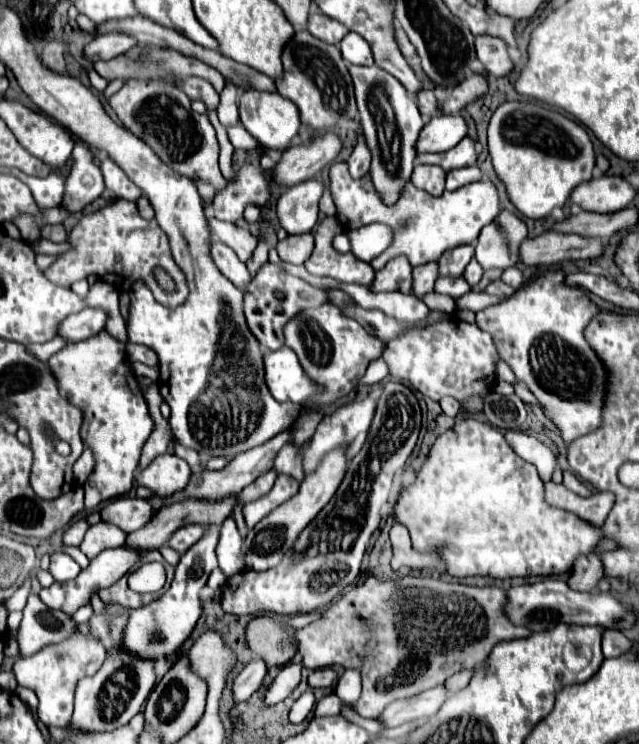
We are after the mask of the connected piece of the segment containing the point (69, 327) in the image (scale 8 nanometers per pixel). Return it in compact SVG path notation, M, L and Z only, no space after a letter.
M84 308L82 312L68 316L68 320L62 320L56 336L64 338L66 342L80 342L96 332L100 332L106 324L106 312L100 308Z

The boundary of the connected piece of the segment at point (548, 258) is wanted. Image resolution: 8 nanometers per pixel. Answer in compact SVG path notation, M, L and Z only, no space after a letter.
M544 232L520 244L520 262L526 266L554 266L566 260L598 258L604 246L598 238Z

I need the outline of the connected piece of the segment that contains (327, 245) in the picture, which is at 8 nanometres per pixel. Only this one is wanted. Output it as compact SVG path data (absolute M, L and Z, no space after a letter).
M326 216L316 226L316 246L312 256L304 262L306 270L316 276L330 276L338 282L354 282L370 286L374 280L374 270L368 262L358 260L352 252L340 254L332 248L332 238L342 232L342 224L336 216Z

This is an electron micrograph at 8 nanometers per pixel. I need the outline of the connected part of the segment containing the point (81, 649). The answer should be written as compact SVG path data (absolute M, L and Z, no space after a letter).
M76 630L70 638L62 640L60 644L48 644L40 648L40 652L36 652L34 656L18 658L12 666L12 672L20 686L32 688L36 692L39 700L37 717L46 726L66 726L72 718L76 682L84 676L96 674L96 668L100 668L102 662L104 662L104 644L98 638Z

